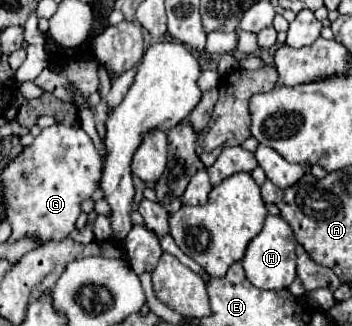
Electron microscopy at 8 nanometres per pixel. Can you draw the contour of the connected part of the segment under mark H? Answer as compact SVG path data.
M268 214L262 232L250 242L242 260L246 278L260 290L282 290L288 288L296 278L296 238L292 228L280 218Z

